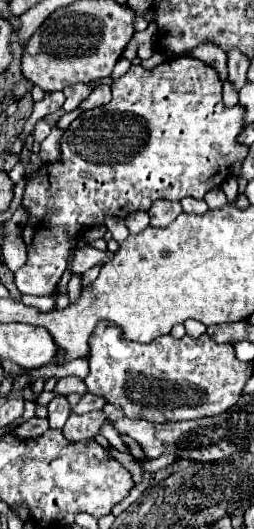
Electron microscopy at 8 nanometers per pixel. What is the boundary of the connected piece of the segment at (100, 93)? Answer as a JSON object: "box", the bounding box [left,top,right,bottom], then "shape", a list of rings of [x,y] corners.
{"box":[79,85,111,111],"shape":[[[99,85],[97,89],[91,91],[91,95],[79,105],[81,111],[87,111],[87,109],[93,109],[93,107],[101,107],[101,105],[107,105],[111,101],[111,87],[109,85]]]}

